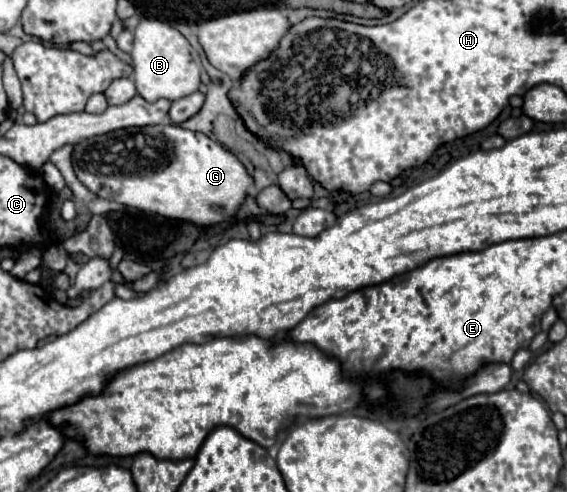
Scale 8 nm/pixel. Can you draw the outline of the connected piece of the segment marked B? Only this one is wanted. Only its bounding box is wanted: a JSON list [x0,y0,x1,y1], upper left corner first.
[133,19,201,101]

